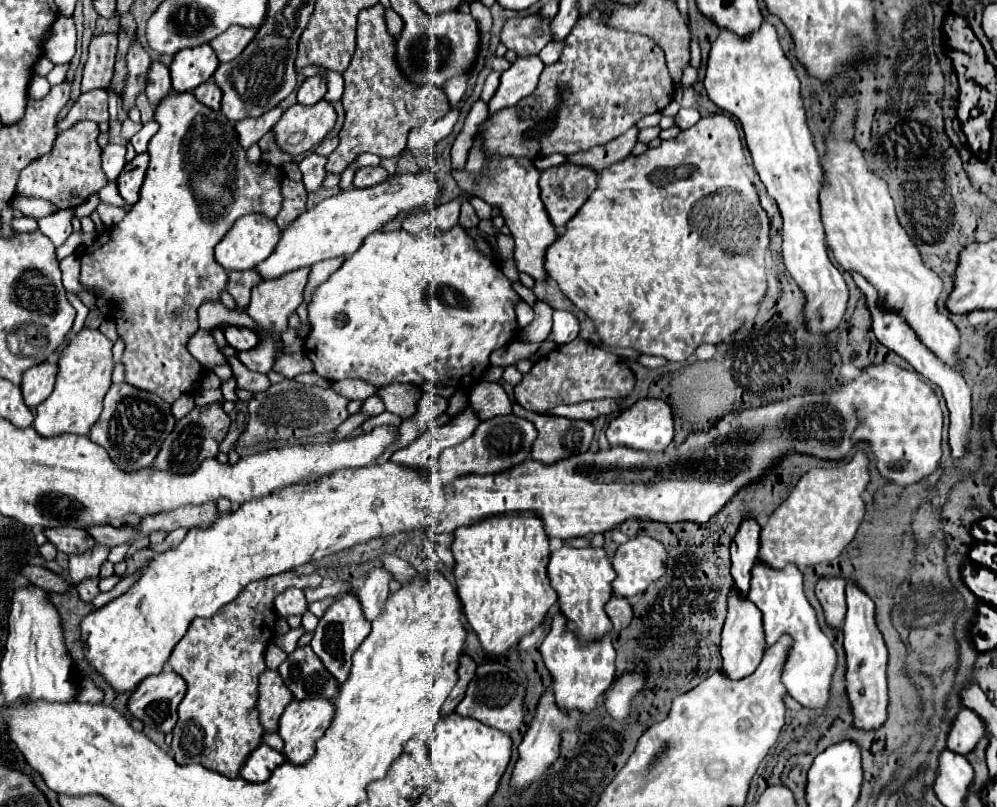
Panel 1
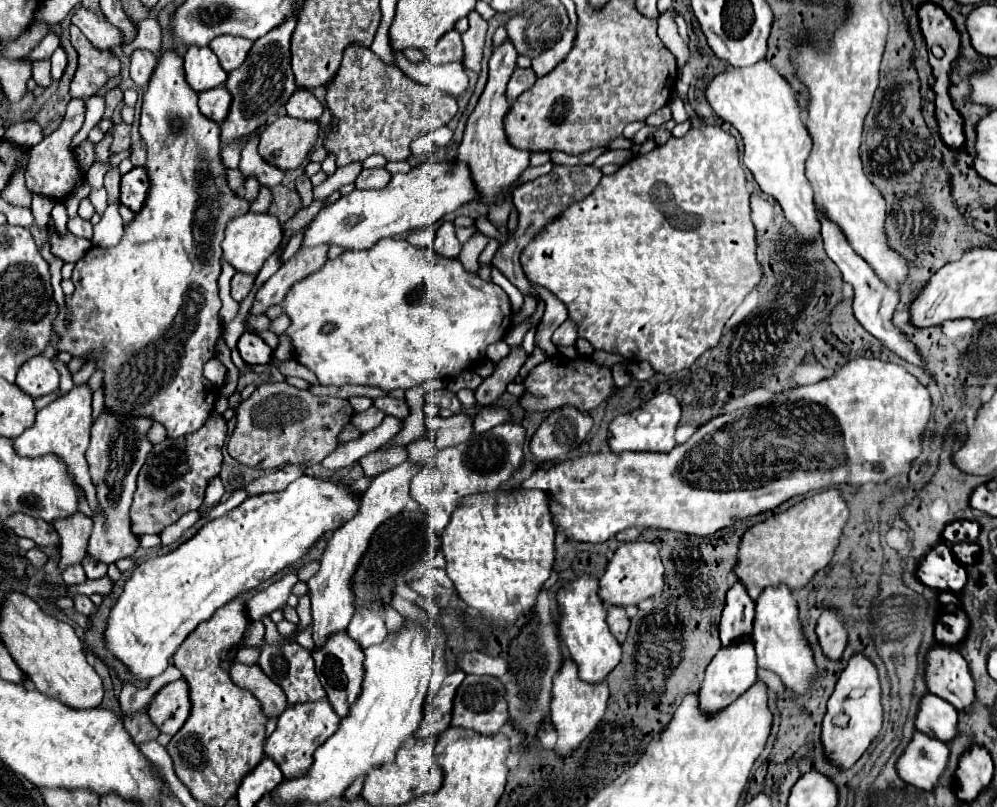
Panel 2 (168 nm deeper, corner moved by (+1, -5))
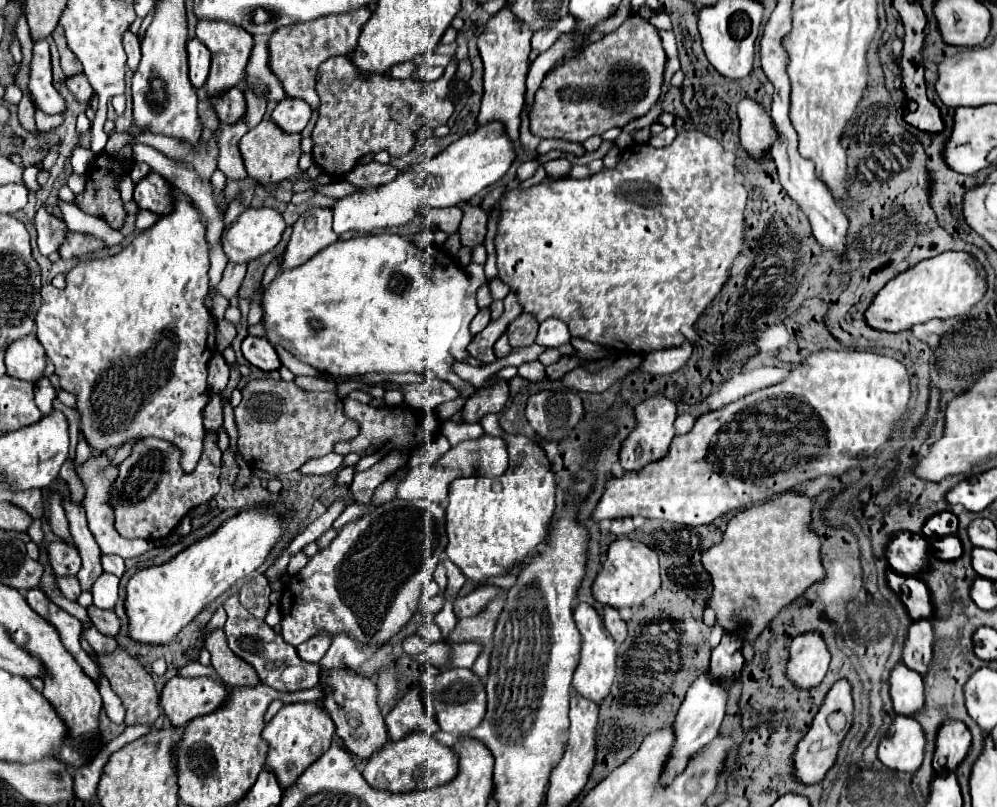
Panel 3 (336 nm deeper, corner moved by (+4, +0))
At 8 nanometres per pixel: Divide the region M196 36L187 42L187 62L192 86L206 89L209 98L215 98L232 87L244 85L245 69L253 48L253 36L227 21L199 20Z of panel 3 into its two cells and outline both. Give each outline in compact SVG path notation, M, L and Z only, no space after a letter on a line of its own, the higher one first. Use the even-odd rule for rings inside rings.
M204 19L199 20L197 24L195 38L200 39L200 42L204 43L211 53L210 70L204 84L208 97L215 98L232 87L244 85L245 69L253 48L252 34L227 21Z
M189 39L187 42L187 62L192 86L195 89L204 87L210 70L211 53L200 39Z

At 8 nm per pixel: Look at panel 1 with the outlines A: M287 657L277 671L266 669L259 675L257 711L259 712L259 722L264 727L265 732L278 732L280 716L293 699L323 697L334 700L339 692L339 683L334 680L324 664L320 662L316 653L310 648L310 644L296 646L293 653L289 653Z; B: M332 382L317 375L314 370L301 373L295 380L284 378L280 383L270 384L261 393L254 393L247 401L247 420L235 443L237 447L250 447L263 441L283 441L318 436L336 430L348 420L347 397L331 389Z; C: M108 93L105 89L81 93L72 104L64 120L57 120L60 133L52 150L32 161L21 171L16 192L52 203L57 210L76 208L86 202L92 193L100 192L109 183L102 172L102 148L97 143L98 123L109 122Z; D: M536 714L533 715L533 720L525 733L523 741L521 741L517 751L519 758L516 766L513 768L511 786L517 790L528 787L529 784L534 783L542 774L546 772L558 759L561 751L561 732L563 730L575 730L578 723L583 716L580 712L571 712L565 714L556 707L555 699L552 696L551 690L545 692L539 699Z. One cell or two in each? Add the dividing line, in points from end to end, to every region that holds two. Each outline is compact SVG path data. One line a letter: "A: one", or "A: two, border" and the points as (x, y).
A: two, border (277, 670), (284, 684), (293, 698)
B: two, border (294, 380), (302, 384), (330, 388)
C: two, border (96, 124), (92, 120), (78, 120), (62, 131)
D: one

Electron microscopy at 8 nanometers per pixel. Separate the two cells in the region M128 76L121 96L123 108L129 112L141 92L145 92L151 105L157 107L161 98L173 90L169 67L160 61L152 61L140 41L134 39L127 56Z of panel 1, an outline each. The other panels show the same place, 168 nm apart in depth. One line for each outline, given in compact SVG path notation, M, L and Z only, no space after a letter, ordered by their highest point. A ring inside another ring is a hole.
M134 39L127 56L128 76L126 88L121 96L123 108L129 112L131 107L135 107L135 101L141 92L145 92L148 70L151 67L152 59L146 49L140 44L140 41Z
M152 61L148 70L145 93L153 107L157 107L161 98L173 90L169 67L160 61Z

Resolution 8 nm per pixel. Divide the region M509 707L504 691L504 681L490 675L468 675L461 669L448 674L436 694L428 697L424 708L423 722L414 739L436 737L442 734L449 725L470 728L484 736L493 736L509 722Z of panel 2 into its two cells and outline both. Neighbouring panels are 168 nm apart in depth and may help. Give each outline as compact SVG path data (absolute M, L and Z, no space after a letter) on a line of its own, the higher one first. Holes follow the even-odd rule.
M456 669L448 674L439 692L428 697L423 722L420 724L419 731L415 732L414 739L436 737L449 728L452 720L453 699L466 676L468 674L463 670Z
M471 674L463 679L453 699L451 726L470 728L484 736L493 736L509 722L509 707L504 681L490 675Z

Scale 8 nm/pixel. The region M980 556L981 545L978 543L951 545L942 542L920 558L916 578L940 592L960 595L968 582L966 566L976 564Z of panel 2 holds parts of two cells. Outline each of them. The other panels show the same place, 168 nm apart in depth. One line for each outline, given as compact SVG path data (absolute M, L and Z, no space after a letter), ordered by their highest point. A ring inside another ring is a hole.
M942 542L920 558L916 578L922 584L940 592L960 595L967 586L968 573L966 566L956 560L951 551L951 544Z
M957 543L951 545L951 551L956 560L963 566L976 564L981 556L981 545L978 543Z

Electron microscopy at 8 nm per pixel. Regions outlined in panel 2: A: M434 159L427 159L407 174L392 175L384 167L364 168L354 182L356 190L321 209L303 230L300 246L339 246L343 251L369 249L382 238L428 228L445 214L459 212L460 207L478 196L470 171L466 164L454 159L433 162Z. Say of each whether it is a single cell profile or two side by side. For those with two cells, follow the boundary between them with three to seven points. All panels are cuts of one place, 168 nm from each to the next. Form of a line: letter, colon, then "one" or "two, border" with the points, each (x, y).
A: two, border (392, 175), (382, 187), (356, 189)

